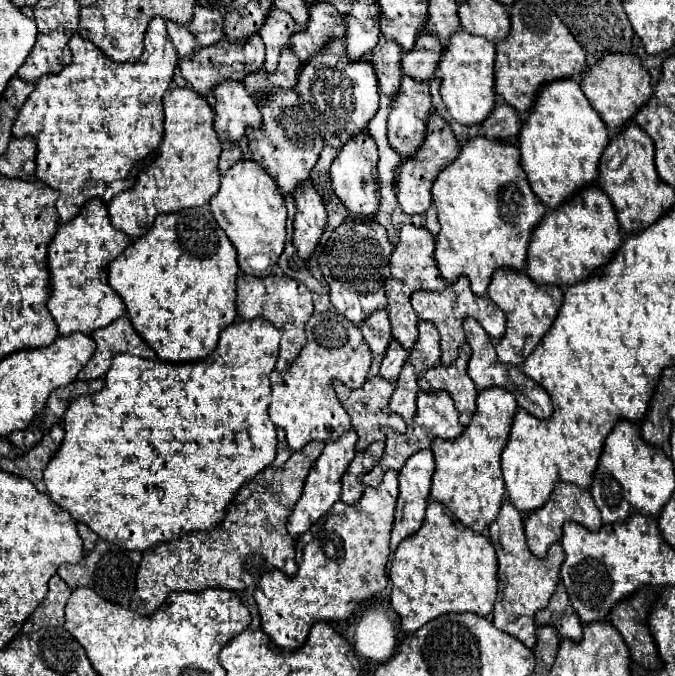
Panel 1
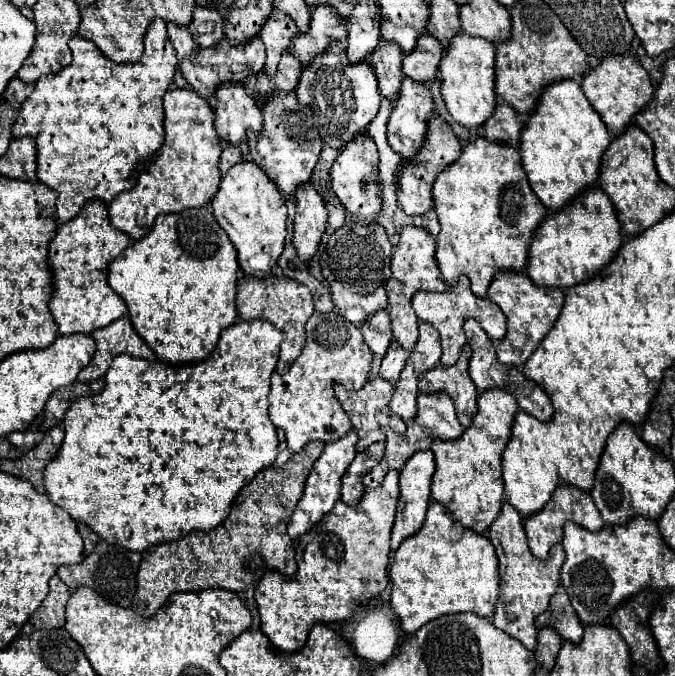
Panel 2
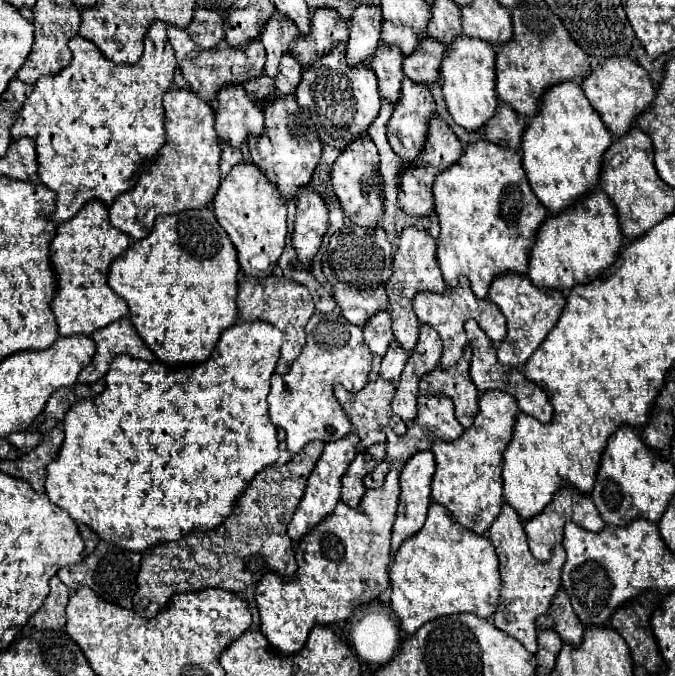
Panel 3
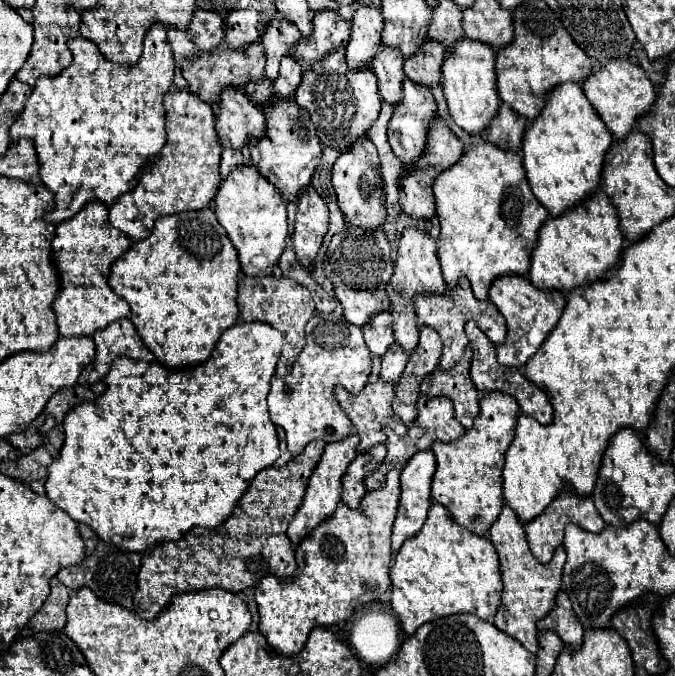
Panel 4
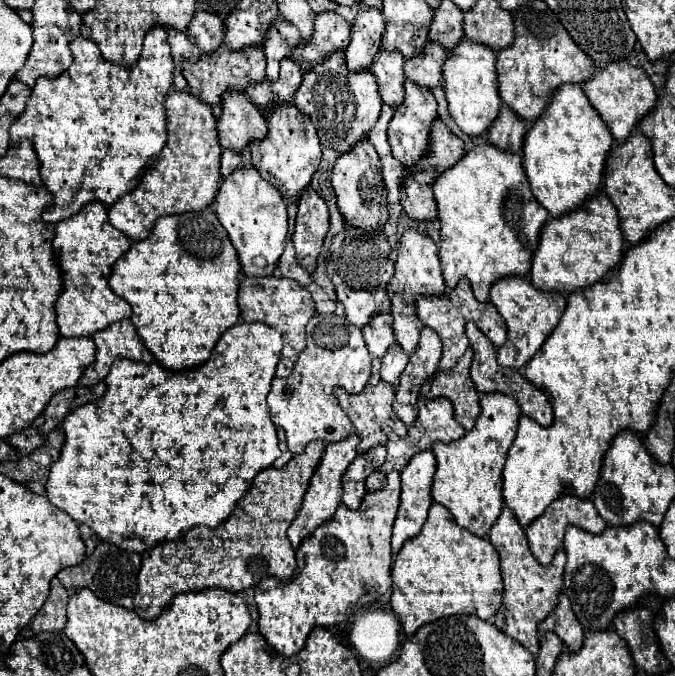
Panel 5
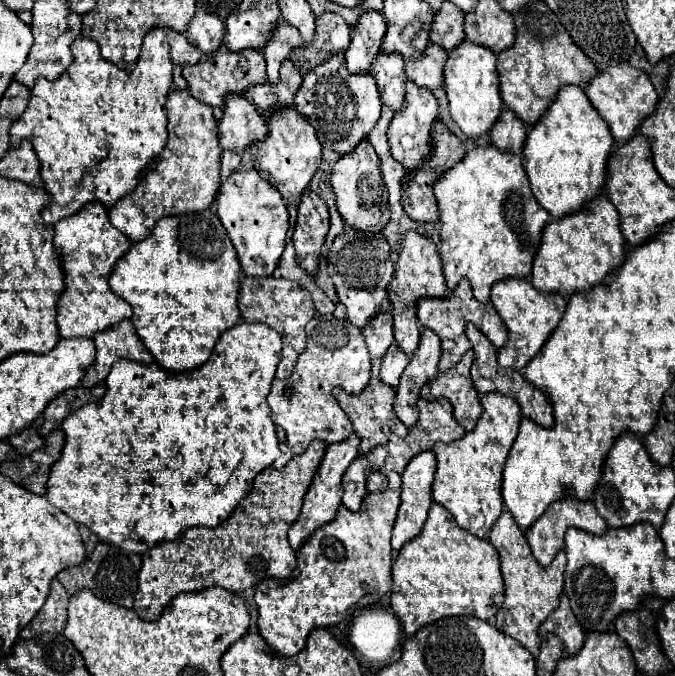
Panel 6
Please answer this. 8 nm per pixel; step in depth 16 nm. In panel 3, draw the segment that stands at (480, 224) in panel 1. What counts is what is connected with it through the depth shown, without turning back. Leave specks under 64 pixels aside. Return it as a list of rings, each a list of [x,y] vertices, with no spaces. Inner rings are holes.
[[[486,140],[470,144],[460,160],[436,178],[434,200],[442,228],[438,262],[448,286],[456,286],[458,278],[466,276],[474,296],[484,300],[496,276],[526,274],[530,248],[548,210],[530,190],[518,152],[496,148],[496,144]]]

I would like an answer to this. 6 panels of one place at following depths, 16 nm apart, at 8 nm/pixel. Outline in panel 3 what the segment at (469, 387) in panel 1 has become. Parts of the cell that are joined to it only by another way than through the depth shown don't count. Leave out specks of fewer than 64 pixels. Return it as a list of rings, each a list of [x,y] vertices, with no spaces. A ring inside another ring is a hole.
[[[466,346],[456,366],[448,370],[436,368],[436,372],[424,376],[424,380],[420,382],[420,394],[424,396],[444,394],[452,398],[454,408],[456,408],[456,420],[464,428],[470,428],[474,416],[478,414],[478,390],[468,374],[470,358],[472,358],[472,350],[470,346]]]

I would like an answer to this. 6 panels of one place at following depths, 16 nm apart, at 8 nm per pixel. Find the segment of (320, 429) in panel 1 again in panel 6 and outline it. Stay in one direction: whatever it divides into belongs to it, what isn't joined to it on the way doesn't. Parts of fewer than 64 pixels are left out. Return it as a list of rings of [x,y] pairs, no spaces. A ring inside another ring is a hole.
[[[316,314],[306,324],[308,344],[288,380],[274,380],[268,394],[272,422],[286,430],[288,448],[302,454],[312,440],[336,444],[346,440],[354,430],[346,412],[338,406],[332,390],[342,388],[348,394],[360,394],[370,382],[370,352],[360,328],[340,320],[334,314]]]

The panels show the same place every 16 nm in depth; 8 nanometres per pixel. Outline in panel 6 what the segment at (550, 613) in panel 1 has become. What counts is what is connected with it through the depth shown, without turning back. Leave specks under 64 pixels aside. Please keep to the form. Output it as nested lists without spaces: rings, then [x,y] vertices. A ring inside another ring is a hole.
[[[566,596],[560,598],[558,610],[552,612],[550,618],[540,626],[540,636],[544,638],[546,634],[556,634],[564,642],[568,654],[576,654],[582,648],[584,632],[578,624],[576,616],[570,610],[570,604],[568,604]]]

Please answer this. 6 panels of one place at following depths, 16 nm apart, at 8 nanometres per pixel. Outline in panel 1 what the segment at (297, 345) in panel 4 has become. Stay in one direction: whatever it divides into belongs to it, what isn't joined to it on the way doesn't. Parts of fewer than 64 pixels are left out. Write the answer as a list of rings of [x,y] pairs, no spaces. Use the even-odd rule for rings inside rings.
[[[240,276],[236,308],[238,308],[238,314],[242,320],[264,318],[264,320],[272,322],[282,332],[282,344],[280,344],[280,356],[278,356],[276,370],[284,372],[296,360],[296,356],[300,354],[300,350],[306,344],[304,326],[314,312],[310,290],[304,284],[300,284],[298,280],[288,278],[288,276],[268,276],[268,278]]]

